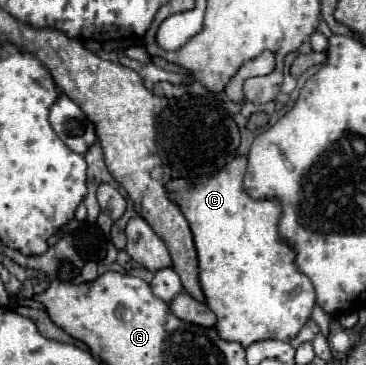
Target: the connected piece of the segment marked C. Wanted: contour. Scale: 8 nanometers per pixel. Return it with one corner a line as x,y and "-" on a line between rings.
239,156
211,178
195,184
179,178
167,184
169,196
181,206
191,226
199,256
199,282
207,306
217,316
215,328
223,340
239,342
243,348
267,338
291,340
315,306
309,278
297,272
293,252
279,242
279,202
249,198
243,190
245,168
247,160

